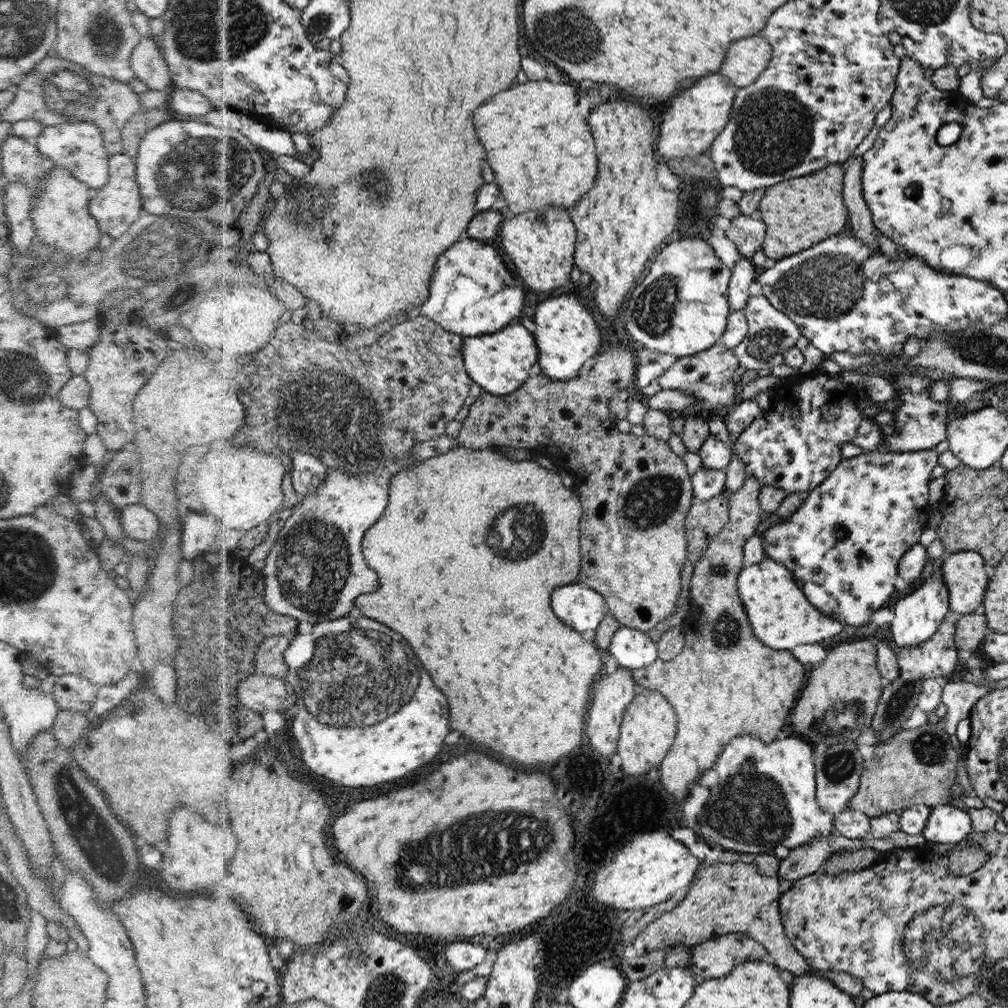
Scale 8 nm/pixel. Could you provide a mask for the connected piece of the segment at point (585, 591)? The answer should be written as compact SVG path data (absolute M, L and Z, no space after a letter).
M568 583L554 590L554 614L580 633L598 628L605 619L606 603L599 591L584 584Z

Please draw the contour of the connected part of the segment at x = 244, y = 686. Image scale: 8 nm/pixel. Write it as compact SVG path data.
M250 676L240 684L240 700L244 706L258 712L279 710L280 703L290 698L285 678L270 676Z

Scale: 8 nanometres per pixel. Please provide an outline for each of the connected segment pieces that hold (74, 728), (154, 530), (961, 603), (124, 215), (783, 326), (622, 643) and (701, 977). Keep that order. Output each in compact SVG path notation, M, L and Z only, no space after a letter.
M59 709L53 724L52 733L60 746L69 749L90 729L91 725L86 714L72 714L72 712L62 712L62 709Z
M137 502L128 504L118 513L129 538L138 541L159 540L162 525L156 509L147 507L144 502Z
M965 550L946 554L940 568L941 578L949 587L949 605L954 613L975 613L985 600L989 586L985 559L978 551Z
M124 153L110 155L109 180L96 194L96 198L89 200L90 215L98 223L102 233L109 234L112 238L120 238L131 224L140 218L142 200L140 199L139 186L136 180L136 166L133 158Z
M764 295L750 297L743 311L747 318L747 335L738 346L732 348L739 366L758 371L782 364L784 353L791 346L795 346L801 336L798 325L786 314L774 308Z
M619 627L612 637L609 653L619 666L638 670L652 665L659 658L660 648L644 631L633 627Z
M728 933L703 942L701 945L696 945L694 950L692 950L687 966L696 975L696 981L700 983L727 975L732 972L732 968L737 964L748 961L760 961L768 953L769 951L766 950L766 947L762 946L762 943L750 938L750 935L746 933Z

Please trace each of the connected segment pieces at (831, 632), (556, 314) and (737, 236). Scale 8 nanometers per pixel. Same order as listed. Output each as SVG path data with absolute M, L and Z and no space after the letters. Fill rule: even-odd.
M765 558L762 562L743 568L738 587L753 630L758 630L758 638L762 638L766 646L774 646L776 650L790 650L800 644L824 642L842 630L849 630L840 620L826 615L825 611L818 610L809 601L794 574L784 563Z
M566 290L566 294L562 294L562 296L559 292L554 294L554 298L550 296L548 300L544 300L538 306L534 318L536 318L534 334L536 334L542 353L540 361L538 361L537 373L549 375L551 381L552 379L568 381L576 377L582 364L588 358L596 356L596 352L602 344L594 316L590 312L586 312L584 304L580 304L578 298L572 296L570 290Z
M739 215L731 219L726 236L736 244L740 254L750 257L764 245L768 226L763 220L754 220L751 216Z

